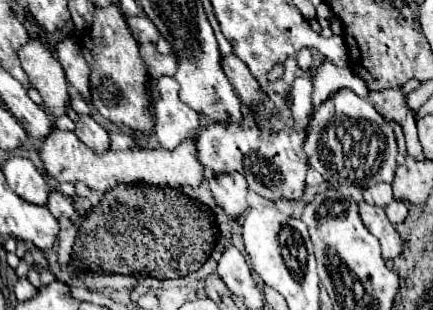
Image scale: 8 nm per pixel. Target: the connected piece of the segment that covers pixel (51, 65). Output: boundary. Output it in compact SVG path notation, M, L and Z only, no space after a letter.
M32 38L18 48L18 58L30 82L42 94L44 106L54 116L66 114L66 106L70 98L68 84L66 84L64 70L60 62L54 58L54 54L50 52L50 48L42 40Z

